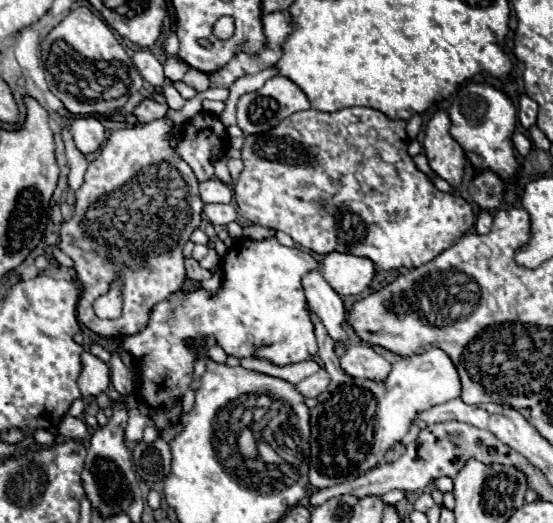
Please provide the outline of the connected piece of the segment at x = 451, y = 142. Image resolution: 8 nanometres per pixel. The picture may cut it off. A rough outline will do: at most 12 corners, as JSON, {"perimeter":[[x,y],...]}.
{"perimeter":[[436,110],[426,124],[430,168],[460,186],[466,154],[450,136],[450,116]]}

